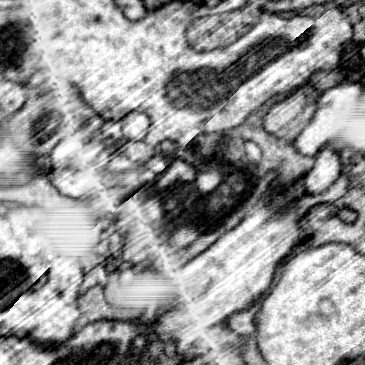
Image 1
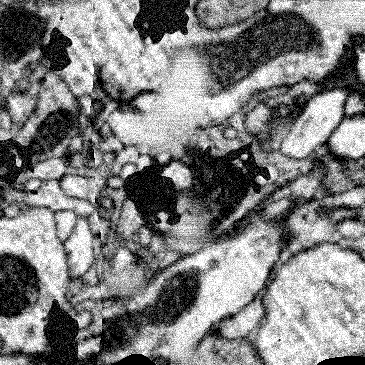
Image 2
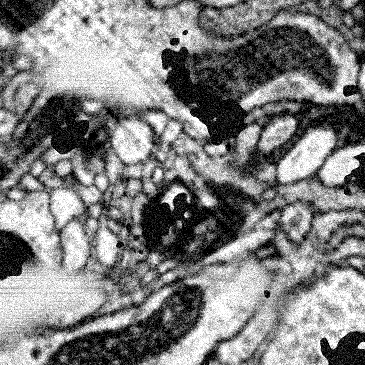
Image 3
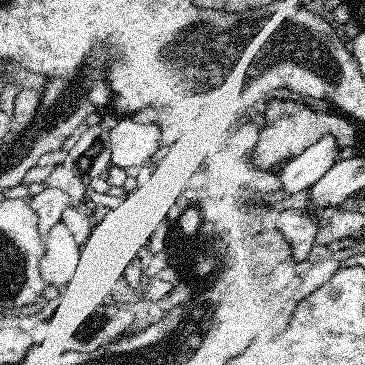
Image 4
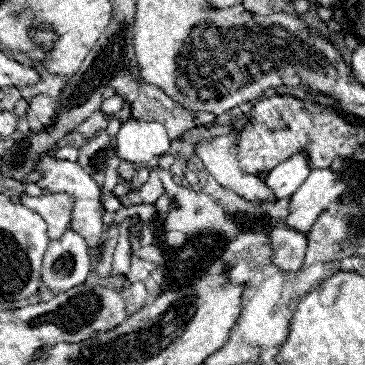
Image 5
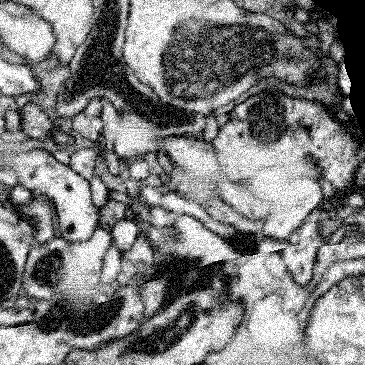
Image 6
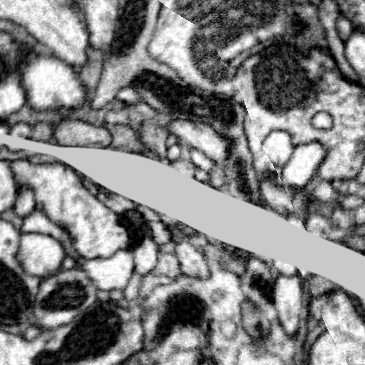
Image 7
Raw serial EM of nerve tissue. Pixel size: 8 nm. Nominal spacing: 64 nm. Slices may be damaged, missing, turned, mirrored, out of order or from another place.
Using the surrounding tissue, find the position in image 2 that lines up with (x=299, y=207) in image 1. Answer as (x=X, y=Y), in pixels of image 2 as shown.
(x=292, y=205)

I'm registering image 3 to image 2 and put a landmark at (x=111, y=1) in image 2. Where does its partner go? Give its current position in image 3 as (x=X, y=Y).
(x=113, y=18)

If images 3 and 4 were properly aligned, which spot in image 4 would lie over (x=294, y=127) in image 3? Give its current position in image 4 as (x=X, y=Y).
(x=303, y=127)

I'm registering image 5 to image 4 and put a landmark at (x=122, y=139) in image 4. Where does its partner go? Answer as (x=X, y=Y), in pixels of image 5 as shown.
(x=126, y=135)

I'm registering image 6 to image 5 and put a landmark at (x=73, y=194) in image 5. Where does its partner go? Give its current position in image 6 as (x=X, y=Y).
(x=60, y=197)

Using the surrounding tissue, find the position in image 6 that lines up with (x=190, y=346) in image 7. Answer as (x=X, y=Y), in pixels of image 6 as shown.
(x=195, y=323)

